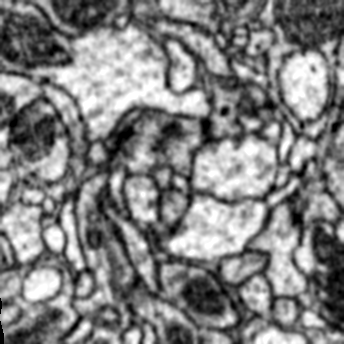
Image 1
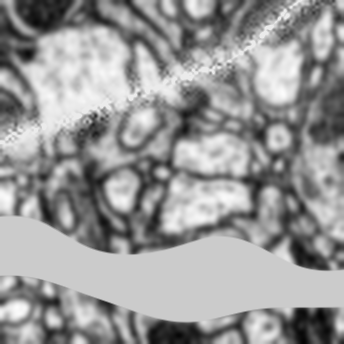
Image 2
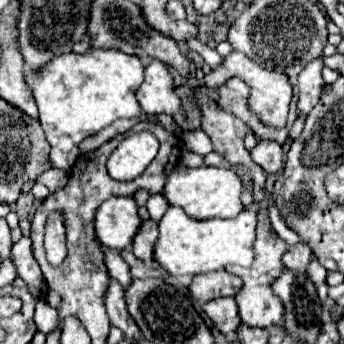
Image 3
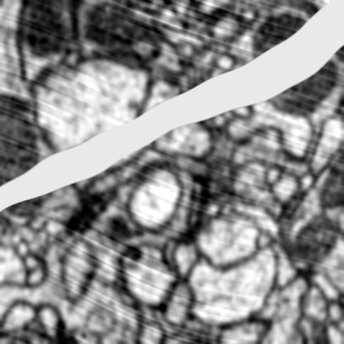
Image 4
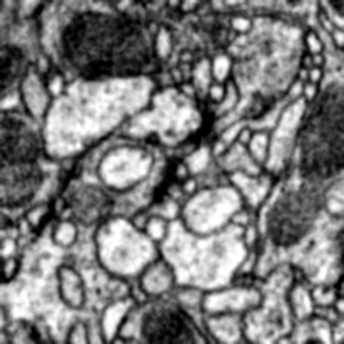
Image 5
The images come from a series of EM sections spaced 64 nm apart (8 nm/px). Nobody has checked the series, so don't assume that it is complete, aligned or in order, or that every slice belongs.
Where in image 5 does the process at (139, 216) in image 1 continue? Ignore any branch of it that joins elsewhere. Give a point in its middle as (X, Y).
(123, 251)

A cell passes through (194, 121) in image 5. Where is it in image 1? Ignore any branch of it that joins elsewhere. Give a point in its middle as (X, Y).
(182, 75)

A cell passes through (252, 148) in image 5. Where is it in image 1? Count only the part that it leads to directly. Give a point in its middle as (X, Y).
(305, 150)

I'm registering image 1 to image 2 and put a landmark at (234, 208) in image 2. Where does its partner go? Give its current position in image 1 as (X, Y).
(261, 229)

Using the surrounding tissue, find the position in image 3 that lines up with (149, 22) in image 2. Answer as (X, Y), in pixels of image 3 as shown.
(158, 38)

